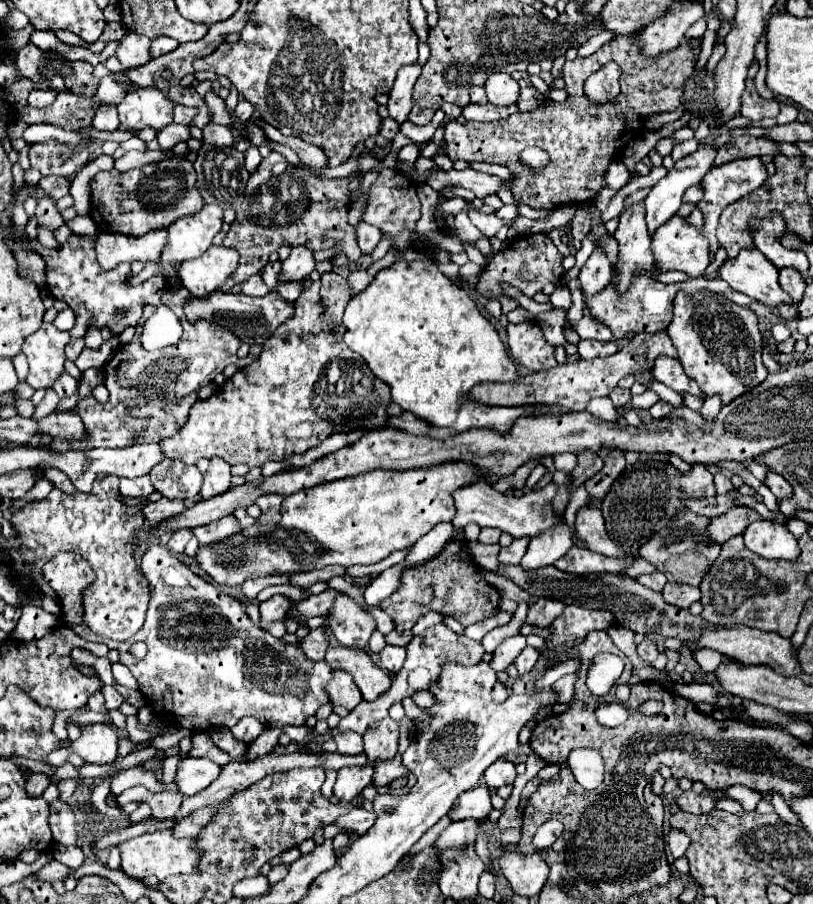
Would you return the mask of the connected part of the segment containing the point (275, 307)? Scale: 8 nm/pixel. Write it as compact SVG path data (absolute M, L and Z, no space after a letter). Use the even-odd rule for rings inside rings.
M216 291L208 297L194 297L186 307L186 317L188 321L196 321L196 319L214 319L220 325L228 325L228 329L232 329L232 333L242 341L242 343L262 343L262 339L268 339L274 329L278 325L282 325L284 321L288 321L294 315L294 303L284 301L282 297L278 297L276 293L268 293L264 297L248 297L248 295L240 295L240 293L222 293Z

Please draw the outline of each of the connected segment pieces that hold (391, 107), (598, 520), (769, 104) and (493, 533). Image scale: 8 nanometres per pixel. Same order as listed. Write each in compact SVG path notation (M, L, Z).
M418 63L406 65L404 69L400 69L400 73L394 81L394 87L390 91L390 101L388 101L388 111L394 121L404 123L408 119L408 113L412 109L412 89L414 89L414 83L416 83L420 71L422 71L422 67Z
M584 505L576 513L576 531L578 537L588 545L590 551L602 553L606 557L622 557L624 553L608 535L604 529L604 517L598 507Z
M746 79L746 89L742 95L742 111L740 113L752 121L760 121L764 117L776 117L780 113L780 103L776 99L772 99L772 101L762 99L756 91L754 79Z
M482 527L480 529L480 535L478 535L480 543L490 545L490 543L498 543L498 539L500 539L500 529L492 527Z

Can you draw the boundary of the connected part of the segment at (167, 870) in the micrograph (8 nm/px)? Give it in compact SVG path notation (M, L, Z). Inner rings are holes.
M158 829L154 833L146 833L140 837L134 837L130 841L120 843L120 855L122 855L122 867L126 875L134 879L144 879L148 875L156 875L160 881L172 875L190 875L198 871L198 863L202 859L202 851L194 847L196 837L184 837L178 839L174 837L174 831L168 829Z

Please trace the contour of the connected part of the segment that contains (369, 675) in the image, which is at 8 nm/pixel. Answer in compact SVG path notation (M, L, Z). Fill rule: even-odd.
M330 645L326 651L326 663L332 669L350 673L354 683L358 683L358 689L362 691L362 697L366 701L376 699L392 683L388 673L382 667L378 667L378 663L372 659L368 651L362 651L362 649Z

